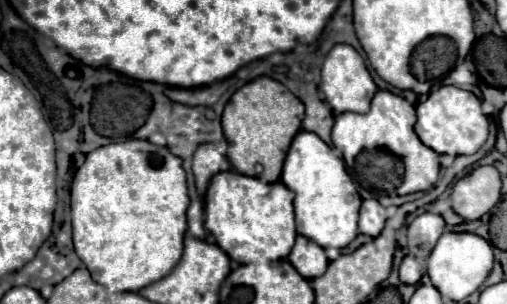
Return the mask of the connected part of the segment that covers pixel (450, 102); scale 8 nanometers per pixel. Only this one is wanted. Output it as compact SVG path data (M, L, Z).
M440 86L438 90L430 92L428 98L416 106L416 114L418 120L414 130L418 138L438 154L474 154L488 138L488 118L480 110L480 100L472 92L456 86Z

